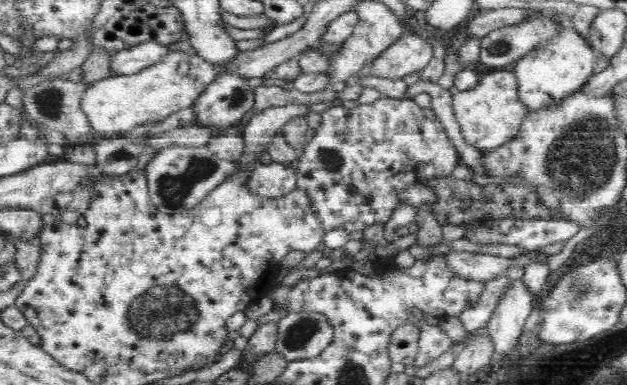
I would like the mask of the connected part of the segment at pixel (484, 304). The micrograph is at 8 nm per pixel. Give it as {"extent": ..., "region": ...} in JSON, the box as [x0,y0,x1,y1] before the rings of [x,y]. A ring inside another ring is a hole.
{"extent":[458,276,509,332],"region":[[[503,276],[489,280],[483,285],[475,303],[472,303],[469,307],[465,306],[465,309],[462,309],[458,313],[459,323],[468,332],[473,332],[478,327],[483,327],[488,324],[495,309],[495,302],[507,281],[509,279]]]}

